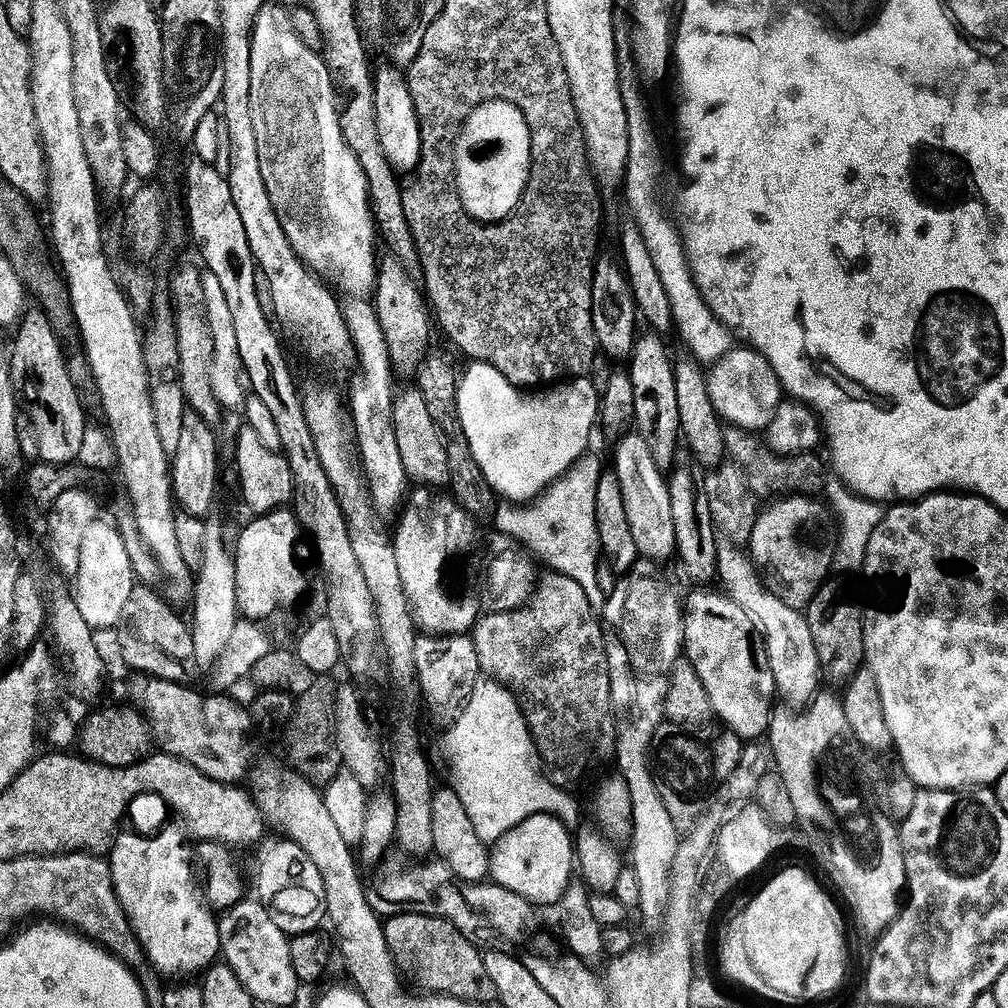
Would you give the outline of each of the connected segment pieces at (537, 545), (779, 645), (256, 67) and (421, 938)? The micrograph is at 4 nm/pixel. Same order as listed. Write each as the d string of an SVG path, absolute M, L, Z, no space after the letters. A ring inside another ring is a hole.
M582 458L573 465L559 486L544 489L531 504L511 507L514 508L511 511L506 508L507 505L499 505L492 522L495 524L495 531L520 541L544 566L546 564L550 567L548 569L553 573L578 582L586 590L586 598L589 599L591 608L598 612L608 604L602 590L598 588L597 568L602 562L603 548L601 538L598 537L594 507L604 466L598 460L588 459ZM574 485L576 490L570 490Z
M729 540L717 543L717 577L724 584L725 593L736 605L742 606L759 626L767 650L768 668L774 674L777 695L786 700L787 707L803 709L813 702L822 686L820 660L805 613L794 610L773 595L751 557L747 557L739 548L737 543Z
M265 6L257 14L256 23L252 30L252 52L251 117L254 118L254 132L257 135L258 161L261 163L262 179L265 182L266 190L269 192L270 202L273 204L273 210L277 214L278 222L281 223L282 230L285 231L286 238L292 244L294 251L307 264L309 269L315 270L317 273L340 272L340 280L350 292L349 295L356 298L371 297L377 286L378 275L376 248L372 245L375 240L376 242L378 240L377 225L373 219L372 200L368 194L366 174L363 172L354 150L347 145L346 138L342 134L342 126L340 125L341 109L339 107L336 108L338 91L333 84L332 76L325 64L324 57L321 53L310 50L310 47L306 46L302 42L302 38L295 33L289 9L272 8L272 6Z
M394 916L384 924L384 937L401 977L413 980L428 994L459 996L465 1000L492 1000L492 983L484 965L484 952L471 944L452 924L423 916Z

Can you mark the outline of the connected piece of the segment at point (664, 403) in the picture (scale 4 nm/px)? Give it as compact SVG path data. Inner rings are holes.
M652 330L646 331L648 333L637 335L636 342L633 346L632 354L630 357L630 365L632 364L632 368L630 367L630 375L632 378L632 385L634 386L634 424L637 424L639 435L644 437L644 441L648 443L650 446L650 450L654 454L654 458L656 459L656 463L661 466L667 466L668 463L672 460L672 455L676 452L676 436L678 440L678 433L680 432L680 415L678 414L678 389L674 386L674 374L676 373L674 367L673 357L668 357L668 348L663 344L662 341L659 340L657 333Z

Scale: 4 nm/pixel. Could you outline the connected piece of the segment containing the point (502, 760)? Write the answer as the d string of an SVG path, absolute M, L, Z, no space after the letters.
M497 680L476 681L464 713L453 728L452 749L448 752L452 759L451 783L484 844L496 844L514 826L535 816L557 816L569 830L581 827L579 802L571 791L548 781L520 703Z

